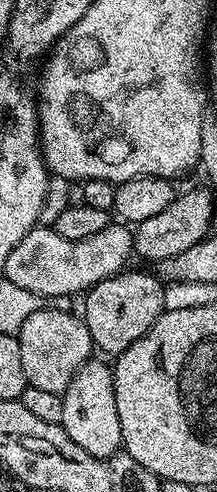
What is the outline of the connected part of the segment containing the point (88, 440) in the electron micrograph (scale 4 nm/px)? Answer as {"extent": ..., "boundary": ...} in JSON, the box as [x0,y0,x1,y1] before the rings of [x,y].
{"extent":[61,358,121,460],"boundary":[[[90,358],[73,376],[73,380],[61,393],[63,402],[63,422],[61,427],[75,442],[75,446],[83,446],[87,454],[100,460],[107,460],[118,455],[121,443],[121,427],[119,426],[119,410],[115,410],[115,386],[113,385],[112,367],[98,358]]]}

